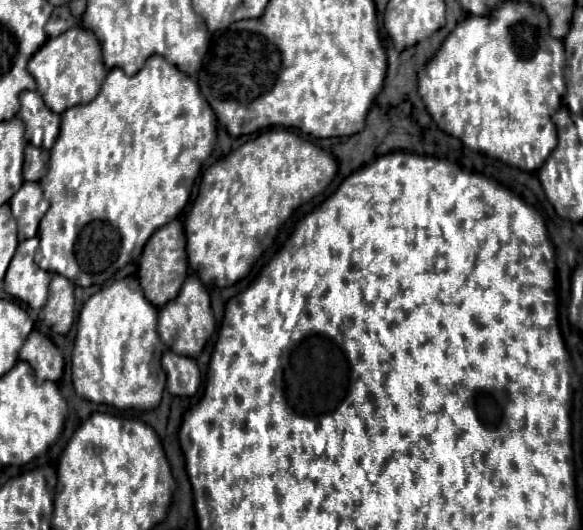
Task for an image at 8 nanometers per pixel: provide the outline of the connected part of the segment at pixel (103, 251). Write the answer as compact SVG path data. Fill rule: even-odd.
M151 56L145 66L135 74L135 76L127 76L121 68L113 68L103 86L101 86L101 92L99 96L89 102L87 106L75 106L75 108L69 108L63 116L61 116L61 134L57 138L57 142L53 144L51 148L51 160L49 160L49 172L47 176L39 182L41 184L41 190L43 190L43 198L49 200L49 210L47 214L43 216L41 224L39 224L39 240L41 248L39 254L35 257L35 262L43 268L43 270L49 270L49 272L55 272L55 274L61 274L65 278L69 278L71 282L75 282L77 278L73 278L71 270L79 270L79 274L87 274L91 278L93 284L105 284L109 282L115 272L119 272L119 268L123 268L129 260L137 258L145 246L145 242L149 240L149 236L163 224L167 224L169 220L173 220L175 216L178 216L183 209L189 203L189 194L191 194L191 188L195 184L195 178L201 170L201 164L203 160L211 154L215 146L217 138L216 119L211 106L207 104L207 100L201 96L199 92L199 86L197 82L193 82L189 76L185 76L183 72L179 72L173 64L169 64L163 56Z

